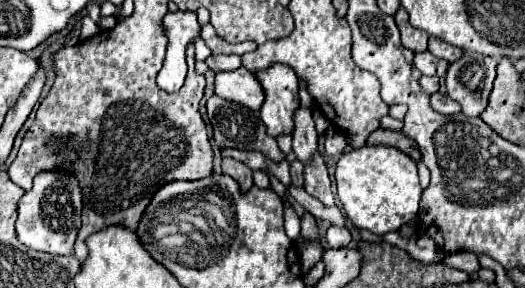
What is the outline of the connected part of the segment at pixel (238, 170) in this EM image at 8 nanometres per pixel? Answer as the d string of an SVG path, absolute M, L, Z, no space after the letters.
M222 158L222 172L232 176L242 190L248 190L254 182L252 182L252 170L244 164L244 162L238 162L234 158Z

